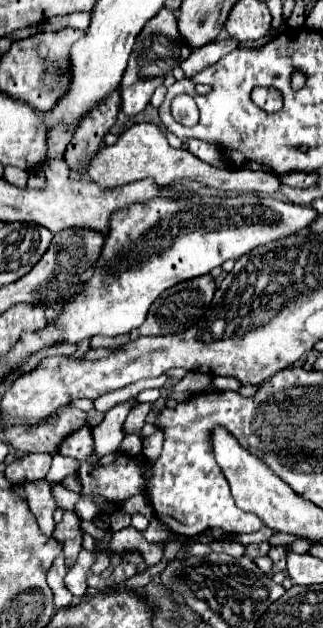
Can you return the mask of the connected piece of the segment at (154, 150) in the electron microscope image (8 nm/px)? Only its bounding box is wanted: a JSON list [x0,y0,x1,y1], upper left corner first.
[88,122,280,194]

